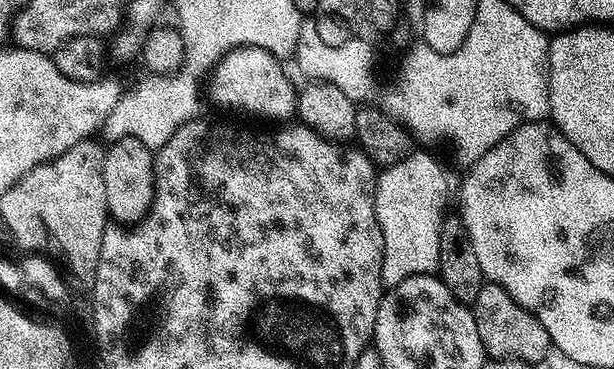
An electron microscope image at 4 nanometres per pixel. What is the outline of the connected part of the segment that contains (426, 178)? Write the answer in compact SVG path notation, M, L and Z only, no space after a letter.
M414 151L406 159L379 170L376 218L382 231L382 279L391 287L414 275L435 274L440 267L440 222L448 201L448 177L428 153Z

